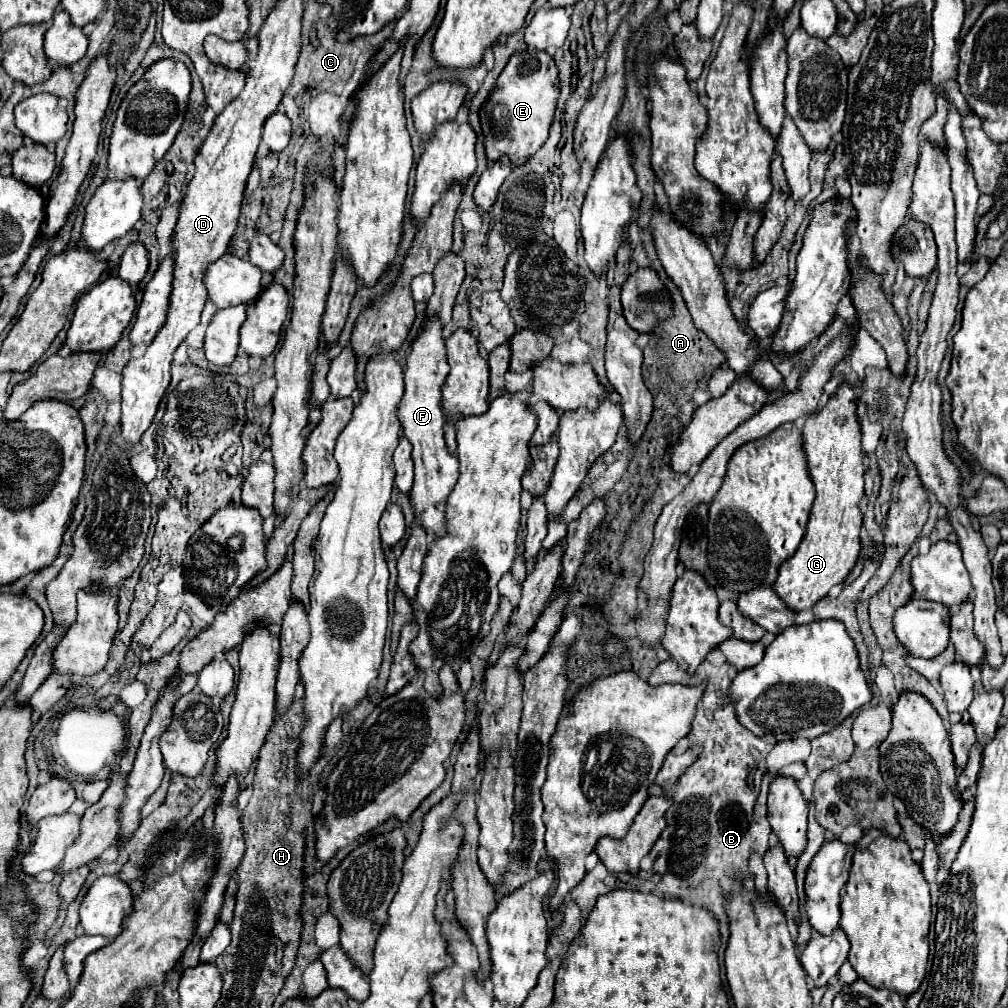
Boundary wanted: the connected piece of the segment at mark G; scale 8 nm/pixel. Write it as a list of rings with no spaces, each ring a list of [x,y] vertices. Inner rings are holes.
[[[836,390],[828,404],[804,428],[804,456],[810,478],[816,486],[816,500],[810,512],[806,534],[794,552],[778,568],[774,592],[794,612],[812,608],[832,586],[842,584],[854,568],[860,554],[862,512],[858,508],[864,496],[864,452],[860,448],[860,426],[856,416],[856,396],[852,390]]]

